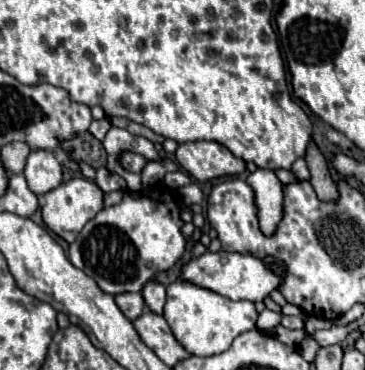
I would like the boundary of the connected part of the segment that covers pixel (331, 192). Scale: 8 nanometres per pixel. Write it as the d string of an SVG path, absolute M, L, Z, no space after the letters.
M310 143L304 159L308 163L308 169L310 169L310 175L312 175L310 183L312 183L314 191L316 191L316 195L318 195L318 199L336 203L338 201L338 185L336 185L336 179L330 173L328 163L326 163L324 155L320 153L320 149L316 147L316 143Z

